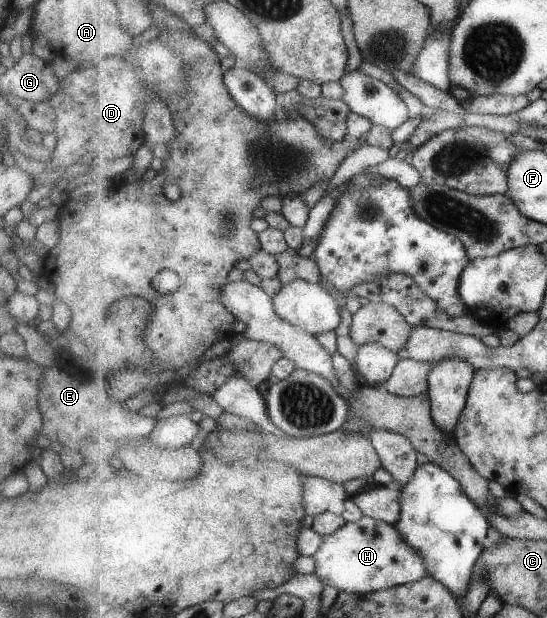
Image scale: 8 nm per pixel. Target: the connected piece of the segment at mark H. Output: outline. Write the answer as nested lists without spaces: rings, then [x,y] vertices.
[[[364,516],[355,522],[346,522],[333,534],[324,536],[321,546],[315,554],[314,572],[324,585],[334,586],[340,591],[353,594],[367,594],[379,589],[386,589],[414,583],[428,576],[427,564],[407,544],[394,524]]]

